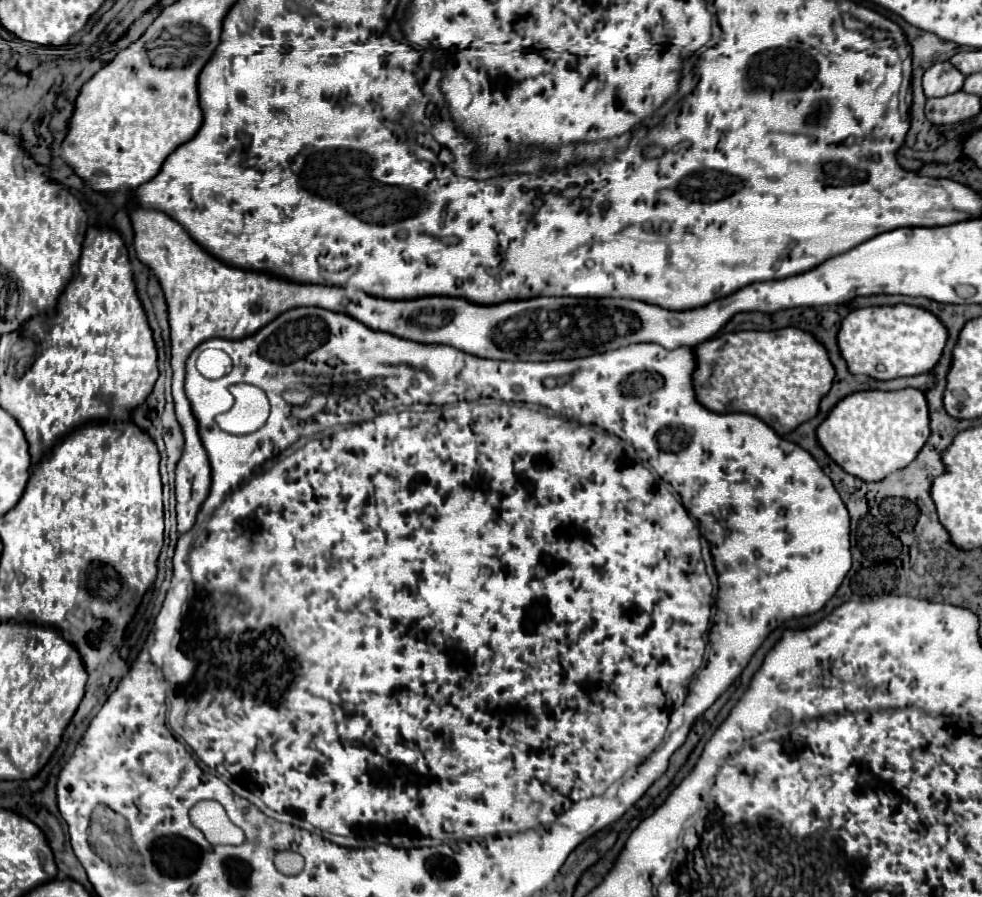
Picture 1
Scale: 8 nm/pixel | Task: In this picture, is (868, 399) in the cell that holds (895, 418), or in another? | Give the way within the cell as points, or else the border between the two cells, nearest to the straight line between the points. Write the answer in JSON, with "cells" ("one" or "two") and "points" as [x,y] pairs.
{"cells":"one","points":[[885,401]]}

